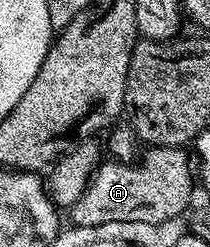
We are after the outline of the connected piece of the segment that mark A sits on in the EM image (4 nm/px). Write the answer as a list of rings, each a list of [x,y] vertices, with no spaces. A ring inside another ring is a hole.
[[[154,146],[145,151],[144,159],[137,166],[128,166],[132,164],[124,160],[108,160],[97,169],[86,192],[70,207],[72,226],[97,226],[111,222],[160,226],[187,208],[192,198],[192,178],[194,182],[194,166],[189,151],[178,146]]]

